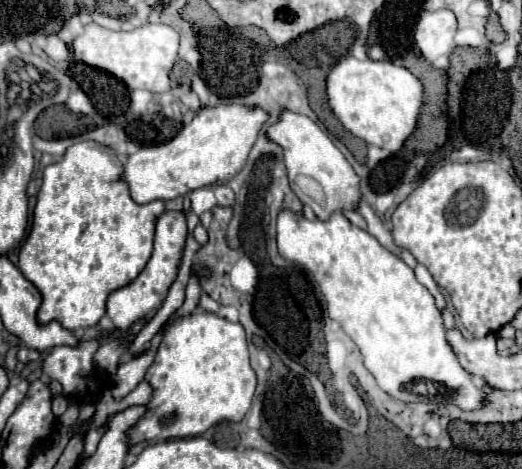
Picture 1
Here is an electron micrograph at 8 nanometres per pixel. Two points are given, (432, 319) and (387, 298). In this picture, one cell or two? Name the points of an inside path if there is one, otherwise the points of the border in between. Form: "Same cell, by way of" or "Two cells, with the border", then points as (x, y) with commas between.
Same cell, by way of (410, 315)

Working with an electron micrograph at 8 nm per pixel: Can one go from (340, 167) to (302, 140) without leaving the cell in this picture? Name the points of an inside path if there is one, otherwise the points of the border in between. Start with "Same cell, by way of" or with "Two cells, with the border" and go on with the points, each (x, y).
Same cell, by way of (322, 158)

